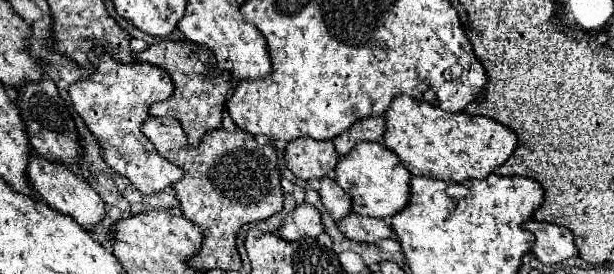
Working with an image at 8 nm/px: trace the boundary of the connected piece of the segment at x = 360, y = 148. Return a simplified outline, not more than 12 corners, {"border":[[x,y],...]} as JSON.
{"border":[[381,142],[339,158],[335,180],[359,216],[391,218],[411,174]]}

